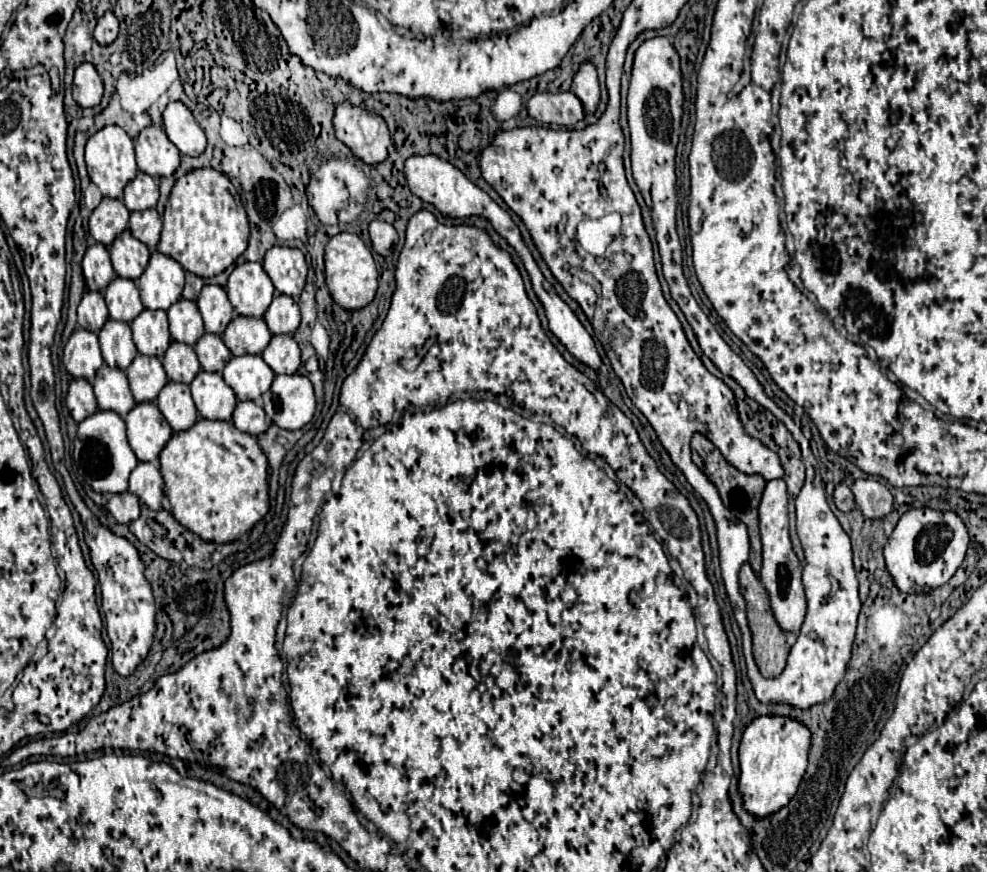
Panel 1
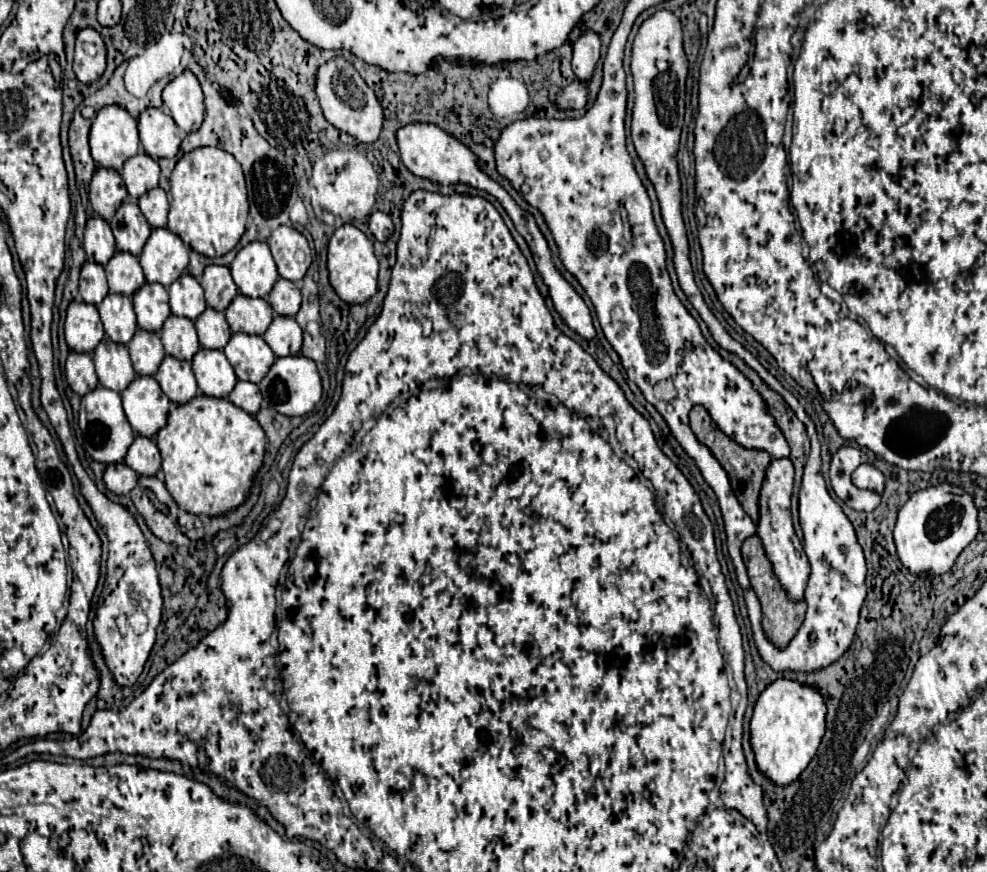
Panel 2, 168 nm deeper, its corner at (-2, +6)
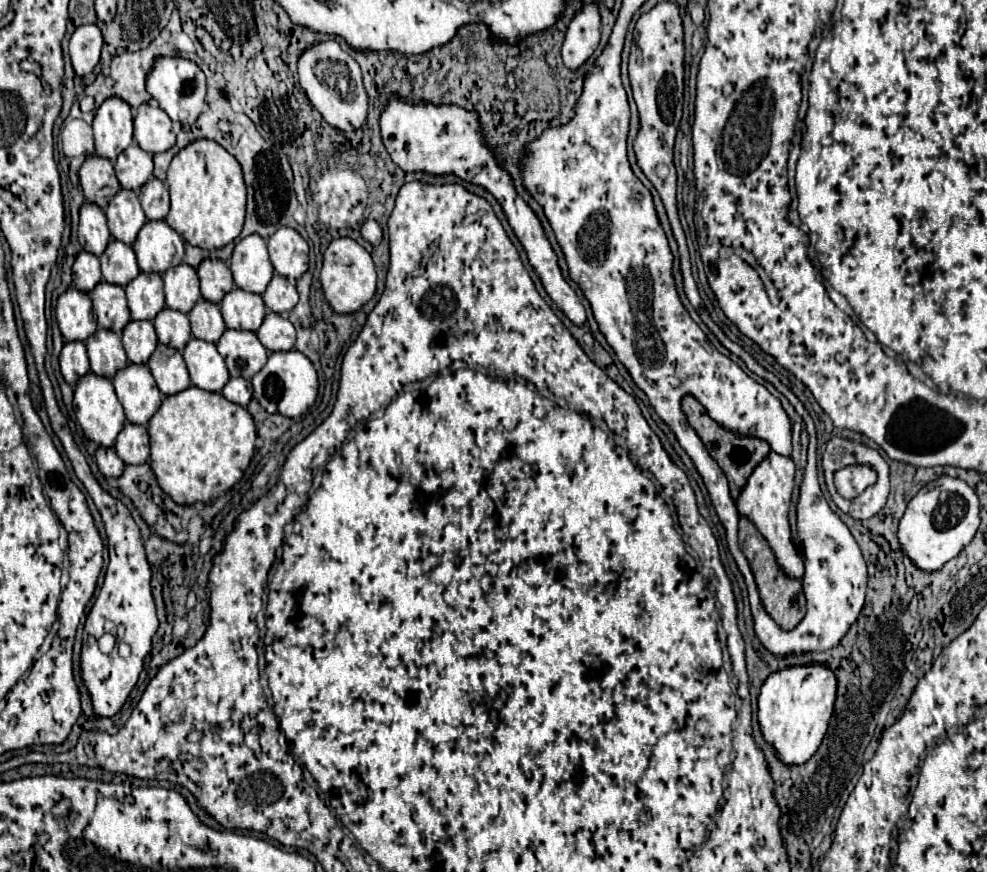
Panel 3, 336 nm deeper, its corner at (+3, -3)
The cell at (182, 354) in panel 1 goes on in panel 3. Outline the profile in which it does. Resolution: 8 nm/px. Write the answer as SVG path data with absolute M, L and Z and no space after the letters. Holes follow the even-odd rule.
M163 308L159 316L153 320L157 338L161 344L173 346L177 350L183 350L185 344L191 340L191 328L189 328L189 316L183 312L175 312L173 308Z

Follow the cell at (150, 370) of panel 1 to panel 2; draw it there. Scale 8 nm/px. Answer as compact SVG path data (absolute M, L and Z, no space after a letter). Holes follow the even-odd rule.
M140 329L128 343L128 351L130 351L134 371L138 375L148 375L148 377L156 375L160 363L166 357L160 337L156 333L148 333L148 331L140 331Z

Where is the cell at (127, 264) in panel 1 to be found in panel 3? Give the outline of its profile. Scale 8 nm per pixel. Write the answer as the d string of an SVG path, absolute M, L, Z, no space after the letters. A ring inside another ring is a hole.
M121 188L105 208L109 232L115 240L121 240L125 244L133 244L137 238L137 232L147 222L143 208L139 204L135 190Z

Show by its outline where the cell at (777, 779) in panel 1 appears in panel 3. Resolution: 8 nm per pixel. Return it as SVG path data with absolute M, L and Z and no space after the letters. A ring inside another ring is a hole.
M825 664L789 666L769 674L759 694L759 724L767 742L771 742L785 764L803 764L819 748L831 712L835 708L837 676Z

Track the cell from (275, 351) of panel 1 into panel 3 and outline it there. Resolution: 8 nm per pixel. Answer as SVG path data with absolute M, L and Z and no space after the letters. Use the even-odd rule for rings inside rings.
M269 312L257 330L257 336L269 352L287 352L295 344L295 326L285 314Z

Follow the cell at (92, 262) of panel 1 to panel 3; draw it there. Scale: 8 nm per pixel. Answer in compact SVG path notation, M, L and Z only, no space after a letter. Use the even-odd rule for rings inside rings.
M83 202L81 206L81 222L79 222L79 244L83 250L93 252L93 254L103 254L107 248L111 234L107 228L107 218L105 212L91 202Z

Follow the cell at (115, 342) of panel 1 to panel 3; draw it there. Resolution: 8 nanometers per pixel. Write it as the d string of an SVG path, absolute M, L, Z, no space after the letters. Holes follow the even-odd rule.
M103 280L103 282L99 282L99 288L95 288L95 292L89 292L89 296L93 300L97 324L101 328L121 334L125 324L131 320L123 286L107 284Z

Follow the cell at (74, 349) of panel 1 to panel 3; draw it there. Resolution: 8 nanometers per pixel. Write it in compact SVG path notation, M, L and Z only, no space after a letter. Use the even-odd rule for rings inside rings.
M69 286L59 296L55 318L65 340L85 342L97 330L93 308L91 308L91 298L87 292L79 292L75 286Z

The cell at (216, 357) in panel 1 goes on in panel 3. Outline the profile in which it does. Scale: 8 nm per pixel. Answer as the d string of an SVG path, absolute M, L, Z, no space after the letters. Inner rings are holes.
M199 298L195 306L189 312L191 320L191 332L195 338L207 340L207 342L217 342L219 336L225 332L225 322L219 312L219 304L213 304L209 300Z

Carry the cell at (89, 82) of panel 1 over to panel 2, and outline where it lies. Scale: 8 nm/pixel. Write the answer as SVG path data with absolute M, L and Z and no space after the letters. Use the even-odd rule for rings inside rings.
M82 29L76 39L74 73L80 83L90 85L102 77L106 69L106 47L94 29Z

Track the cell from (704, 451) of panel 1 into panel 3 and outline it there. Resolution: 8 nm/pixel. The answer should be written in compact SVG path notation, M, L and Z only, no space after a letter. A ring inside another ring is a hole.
M685 396L681 400L681 408L683 408L683 412L685 412L691 428L699 434L699 438L707 446L709 454L715 458L715 462L719 464L719 468L725 472L725 476L729 480L729 486L731 486L731 496L737 498L739 492L741 492L741 488L743 488L743 484L747 482L749 474L753 472L753 468L769 454L769 450L771 450L769 444L765 440L759 440L759 438L753 438L753 436L739 436L737 432L731 432L731 430L719 426L715 420L711 420L711 416L707 416L705 408L693 396Z

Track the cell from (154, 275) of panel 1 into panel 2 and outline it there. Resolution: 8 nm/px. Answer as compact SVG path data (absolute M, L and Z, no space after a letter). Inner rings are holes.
M152 229L140 253L140 265L148 283L170 287L188 267L188 247L168 229Z

